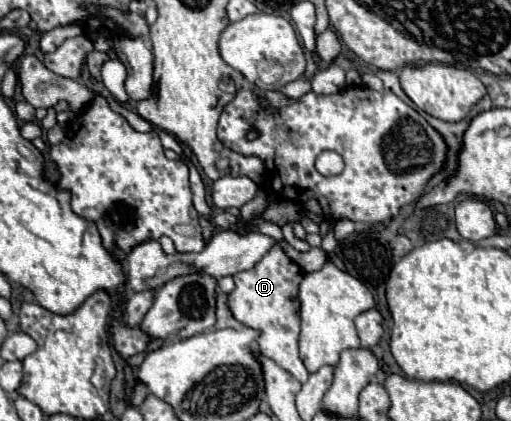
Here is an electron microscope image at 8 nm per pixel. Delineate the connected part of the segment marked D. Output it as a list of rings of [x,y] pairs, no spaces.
[[[273,244],[271,250],[251,270],[237,272],[233,276],[235,290],[229,294],[229,308],[235,320],[261,332],[257,338],[257,346],[263,356],[275,360],[281,368],[293,374],[299,382],[305,382],[309,378],[309,372],[299,358],[297,302],[293,300],[293,296],[297,296],[297,284],[301,282],[301,278],[303,278],[303,268],[295,264],[281,250],[281,246]]]

